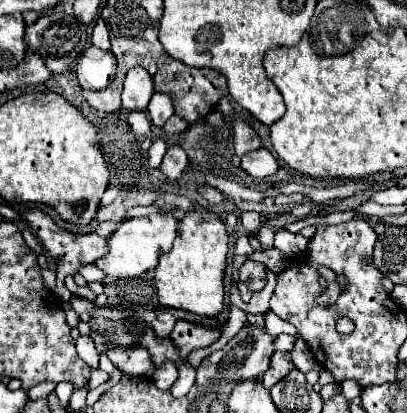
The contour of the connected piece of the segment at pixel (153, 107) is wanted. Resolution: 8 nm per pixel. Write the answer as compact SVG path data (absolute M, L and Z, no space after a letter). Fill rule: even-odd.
M156 92L156 94L150 98L146 112L148 112L148 118L150 118L150 122L152 122L154 126L164 126L164 122L174 114L170 96Z

